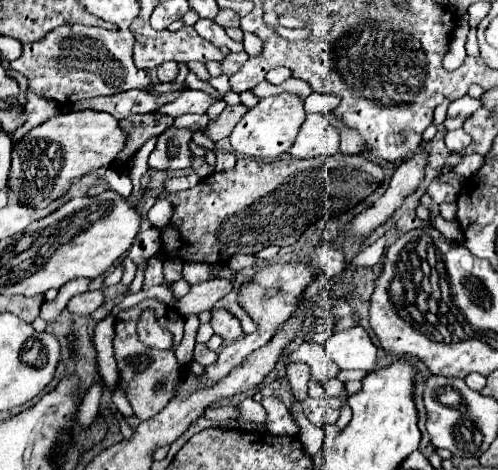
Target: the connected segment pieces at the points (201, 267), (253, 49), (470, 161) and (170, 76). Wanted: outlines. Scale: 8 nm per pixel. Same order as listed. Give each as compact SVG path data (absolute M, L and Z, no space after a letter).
M186 262L182 270L183 278L195 285L207 281L211 277L209 264Z
M244 32L244 50L252 56L252 54L258 54L262 50L262 40L258 36L254 36L252 32Z
M472 154L472 156L464 156L460 162L458 162L458 166L454 166L452 170L456 172L456 174L460 174L460 176L464 176L464 178L470 178L470 176L474 176L476 172L478 172L478 168L482 168L482 156L480 154Z
M164 62L158 66L158 80L160 82L172 82L178 76L178 64L176 62Z

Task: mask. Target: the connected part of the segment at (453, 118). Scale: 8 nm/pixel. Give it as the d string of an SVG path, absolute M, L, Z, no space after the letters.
M468 94L462 96L462 98L458 98L458 100L454 100L454 102L450 104L450 108L448 108L448 116L446 116L446 122L444 122L446 128L448 128L448 130L458 130L458 128L462 128L462 124L466 122L466 118L468 118L470 114L474 114L480 107L480 100L470 98Z

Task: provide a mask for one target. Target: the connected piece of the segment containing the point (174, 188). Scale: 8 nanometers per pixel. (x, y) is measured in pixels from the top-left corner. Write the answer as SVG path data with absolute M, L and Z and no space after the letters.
M188 174L188 176L174 176L174 178L166 178L164 180L164 190L166 192L178 192L178 190L186 190L186 188L192 188L194 184L198 184L200 176L198 174Z

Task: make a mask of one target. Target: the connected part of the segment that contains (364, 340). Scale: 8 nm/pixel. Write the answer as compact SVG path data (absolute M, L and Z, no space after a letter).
M360 324L344 332L334 332L326 342L326 352L334 364L342 370L364 370L370 372L378 360L378 348L372 344L370 334Z

